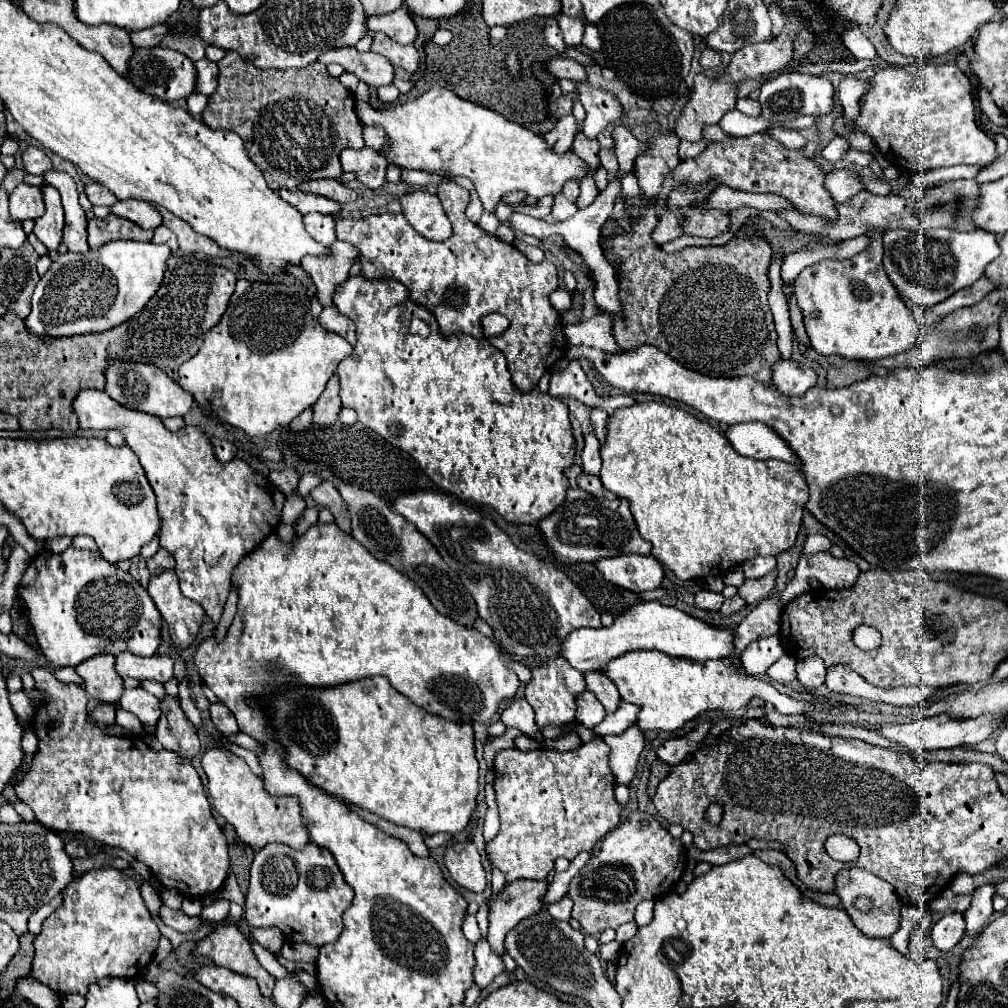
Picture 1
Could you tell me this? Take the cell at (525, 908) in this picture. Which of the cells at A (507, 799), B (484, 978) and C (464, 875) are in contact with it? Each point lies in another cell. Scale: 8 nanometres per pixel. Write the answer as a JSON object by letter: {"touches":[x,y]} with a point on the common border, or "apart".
{"A":{"touches":[525,878]},"B":{"touches":[491,948]},"C":"apart"}

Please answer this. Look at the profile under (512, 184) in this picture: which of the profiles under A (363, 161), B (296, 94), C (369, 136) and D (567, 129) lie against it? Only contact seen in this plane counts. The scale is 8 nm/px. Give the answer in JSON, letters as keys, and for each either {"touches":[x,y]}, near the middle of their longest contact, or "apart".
{"A":{"touches":[383,157]},"B":{"touches":[356,113]},"C":{"touches":[381,131]},"D":{"touches":[552,149]}}

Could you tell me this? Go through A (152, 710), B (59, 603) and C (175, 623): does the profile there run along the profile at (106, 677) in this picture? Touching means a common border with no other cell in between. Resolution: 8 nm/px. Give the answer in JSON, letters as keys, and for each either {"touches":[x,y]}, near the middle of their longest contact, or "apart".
{"A":{"touches":[120,696]},"B":{"touches":[93,656]},"C":"apart"}

